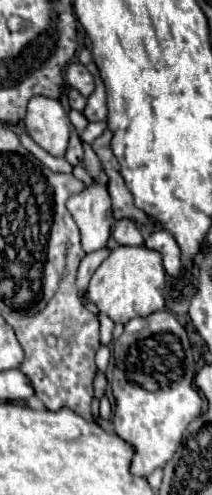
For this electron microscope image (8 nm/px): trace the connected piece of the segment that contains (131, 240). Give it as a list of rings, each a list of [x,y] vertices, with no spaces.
[[[121,219],[113,225],[113,239],[119,243],[119,245],[127,245],[127,247],[133,247],[133,245],[143,245],[143,235],[141,231],[137,229],[137,225],[129,219]]]

